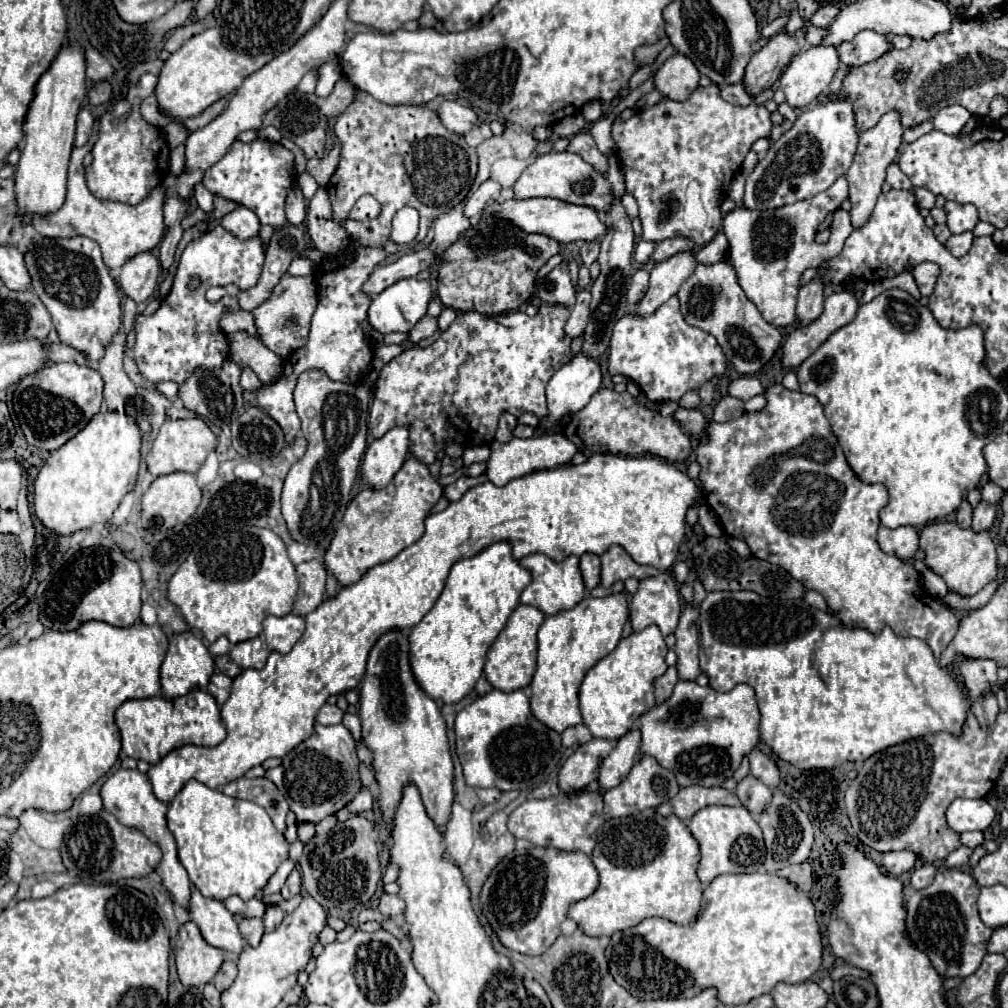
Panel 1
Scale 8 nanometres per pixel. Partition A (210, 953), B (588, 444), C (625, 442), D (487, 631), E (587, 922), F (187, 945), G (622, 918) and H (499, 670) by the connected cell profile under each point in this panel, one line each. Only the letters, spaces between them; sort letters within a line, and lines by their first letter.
A F
B C
D
E G
H

